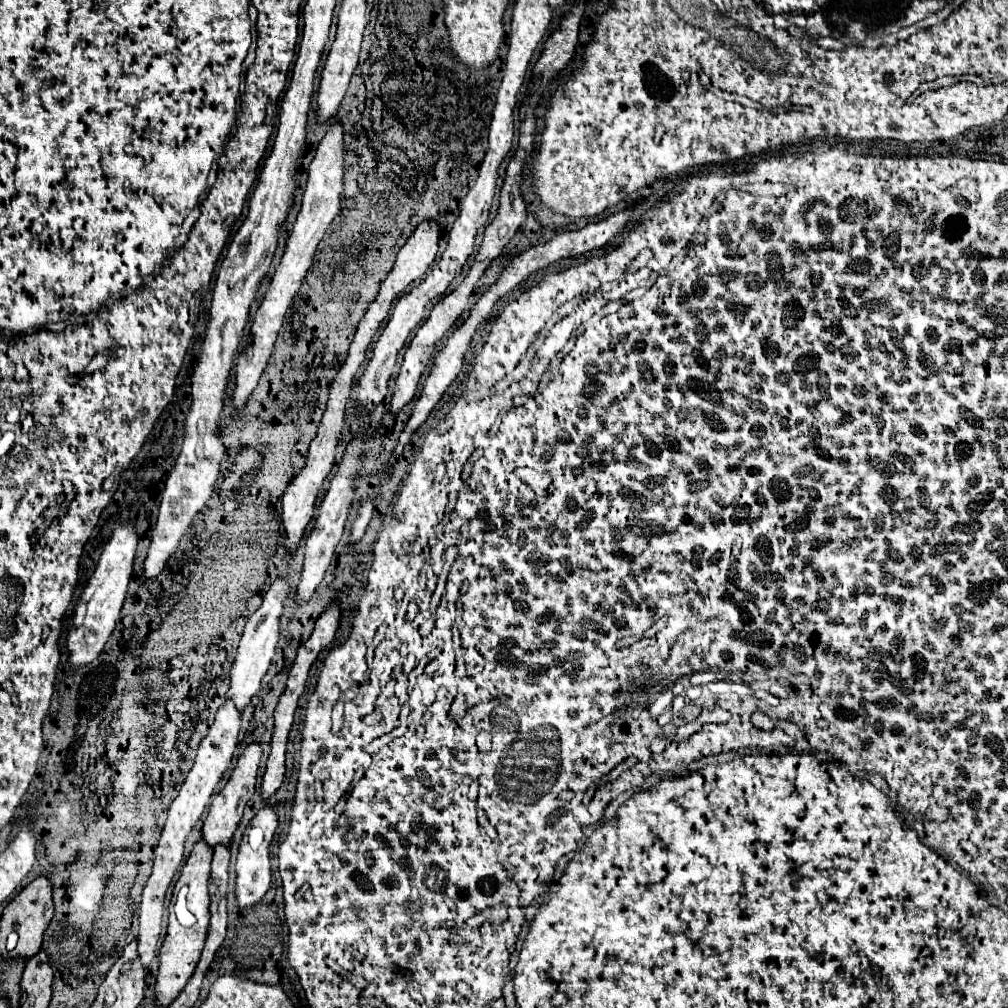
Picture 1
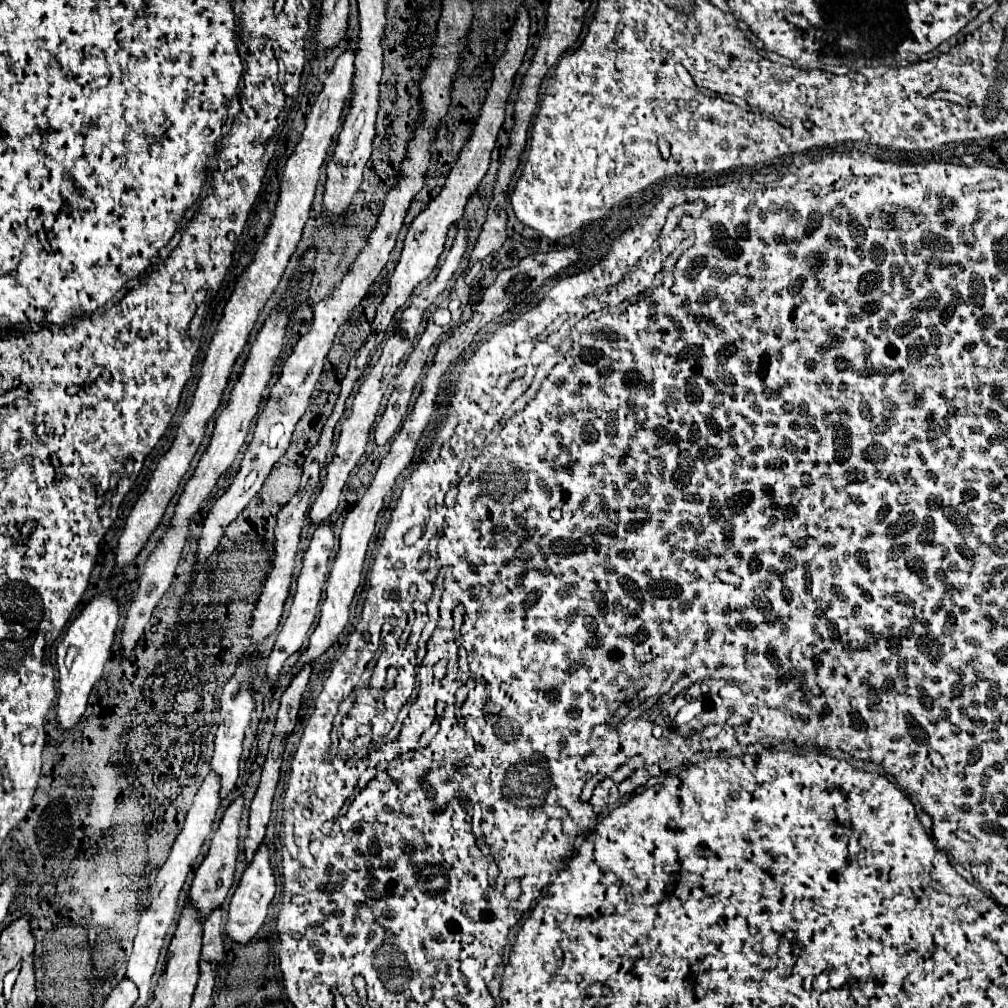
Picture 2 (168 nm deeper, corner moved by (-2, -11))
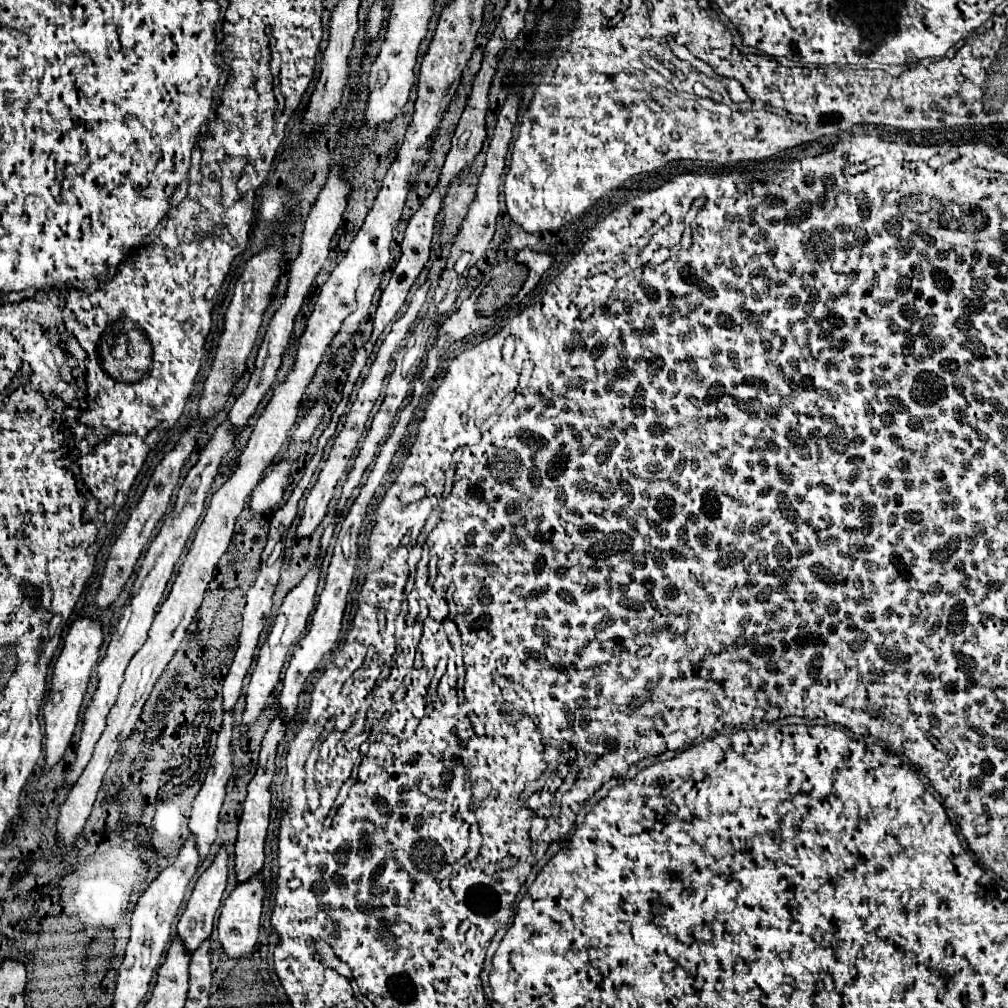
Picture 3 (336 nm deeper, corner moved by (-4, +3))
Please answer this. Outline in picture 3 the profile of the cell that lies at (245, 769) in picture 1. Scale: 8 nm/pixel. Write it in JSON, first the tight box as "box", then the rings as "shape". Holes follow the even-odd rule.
{"box":[177,846,227,954],"shape":[[[225,846],[219,850],[215,862],[201,874],[187,906],[185,906],[185,912],[181,914],[179,918],[179,924],[177,924],[177,936],[179,940],[183,942],[185,946],[185,954],[193,954],[203,940],[207,940],[213,932],[213,920],[215,920],[215,912],[221,904],[221,896],[223,896],[223,890],[225,890],[225,884],[227,884],[227,850]]]}

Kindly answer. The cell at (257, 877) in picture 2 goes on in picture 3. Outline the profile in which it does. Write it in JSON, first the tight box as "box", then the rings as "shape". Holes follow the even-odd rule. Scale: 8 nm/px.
{"box":[217,874,263,958],"shape":[[[261,874],[253,876],[251,880],[247,880],[245,884],[239,884],[231,896],[225,900],[225,906],[221,910],[219,922],[217,922],[217,934],[219,934],[219,944],[223,948],[223,952],[227,954],[227,958],[245,958],[245,954],[249,954],[255,944],[257,944],[257,936],[259,936],[259,920],[261,920],[261,908],[263,908],[263,880]]]}

